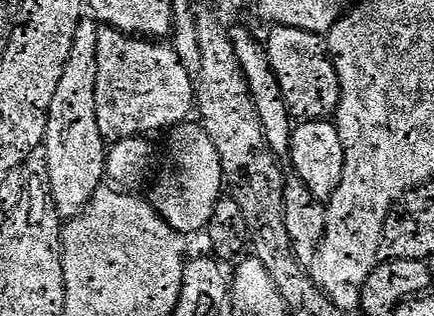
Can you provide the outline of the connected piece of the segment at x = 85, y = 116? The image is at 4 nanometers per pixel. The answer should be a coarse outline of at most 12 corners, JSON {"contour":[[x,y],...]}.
{"contour":[[81,24],[50,105],[51,200],[78,218],[106,177],[96,27]]}

